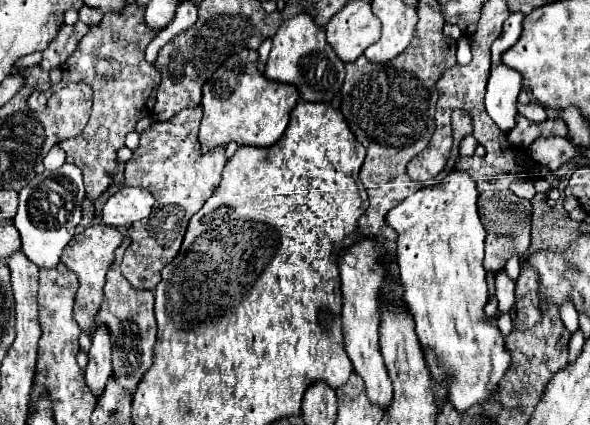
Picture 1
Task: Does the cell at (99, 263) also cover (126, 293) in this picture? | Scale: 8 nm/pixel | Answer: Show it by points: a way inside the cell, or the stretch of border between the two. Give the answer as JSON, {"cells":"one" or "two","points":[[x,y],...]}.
{"cells":"two","points":[[97,325],[97,315],[104,301],[106,274],[114,263],[116,250],[120,247],[125,237]]}

